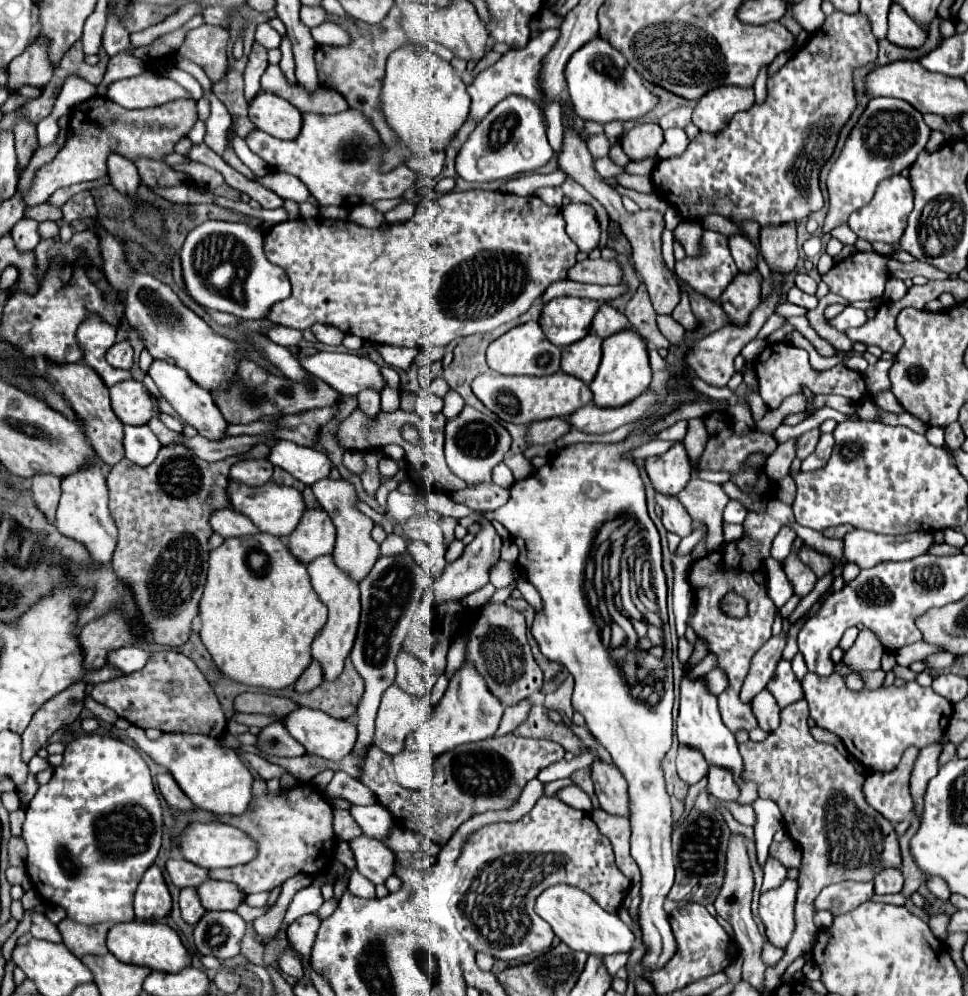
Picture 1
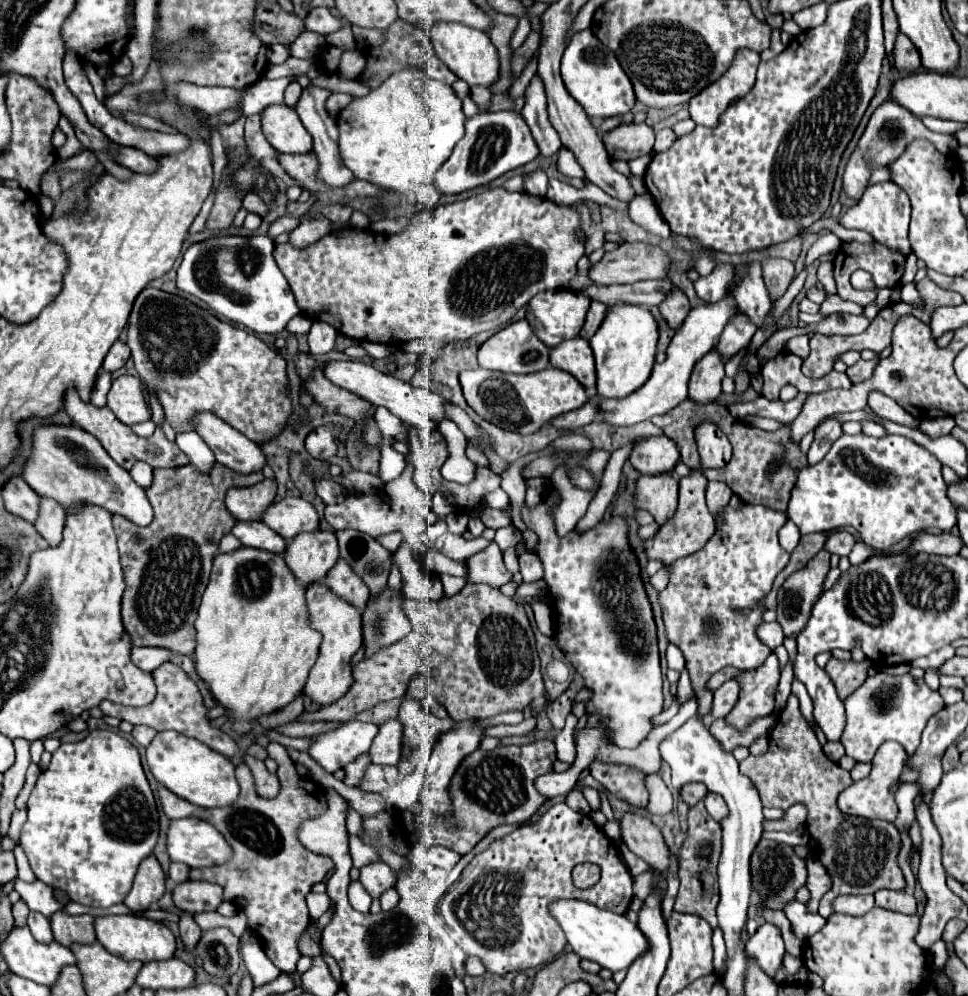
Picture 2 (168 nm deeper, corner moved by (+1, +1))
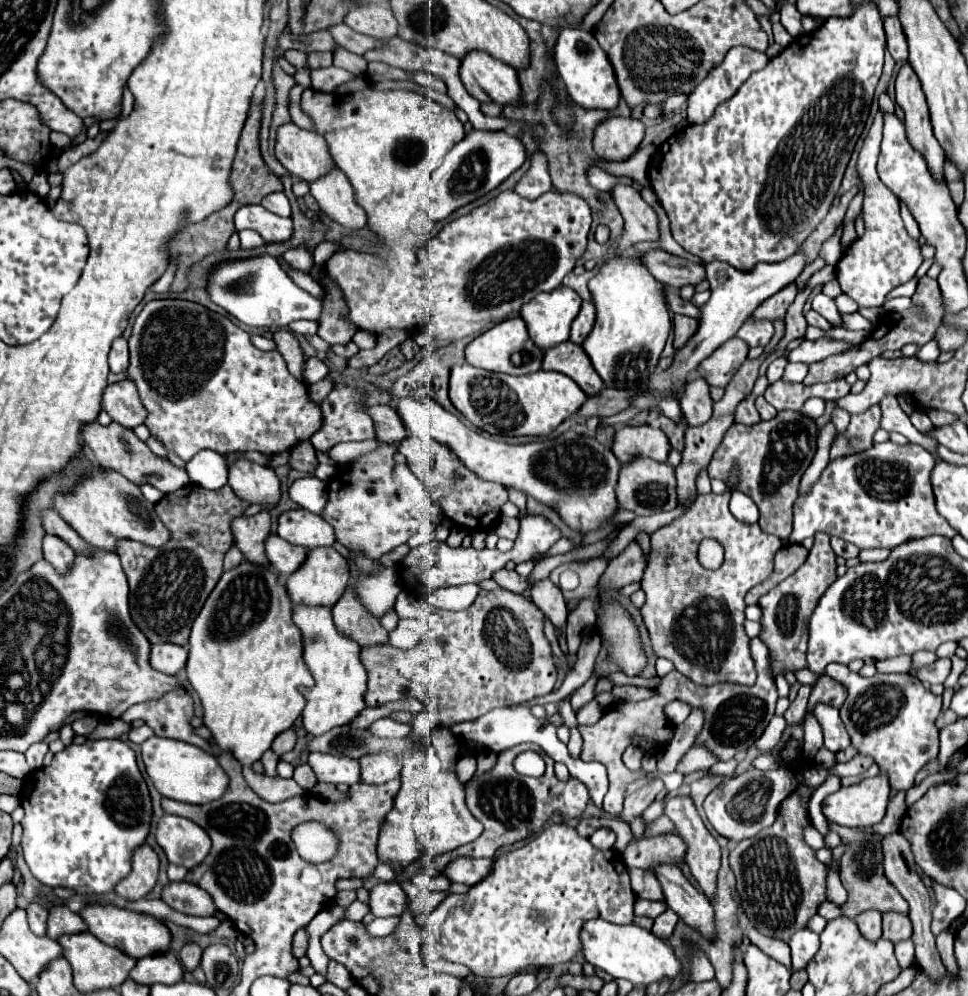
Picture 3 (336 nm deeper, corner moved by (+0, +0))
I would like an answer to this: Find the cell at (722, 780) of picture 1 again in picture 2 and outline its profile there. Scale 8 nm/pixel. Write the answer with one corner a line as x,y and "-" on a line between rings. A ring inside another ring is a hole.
708,794
708,796
704,798
704,804
706,804
708,814
710,814
716,822
722,822
722,818
728,816
728,806
724,804
724,798
722,798
722,796

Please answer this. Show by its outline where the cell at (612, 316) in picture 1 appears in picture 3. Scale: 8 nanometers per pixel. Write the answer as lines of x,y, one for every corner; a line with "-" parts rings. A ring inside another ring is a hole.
583,301
579,315
575,317
575,321
571,325
571,337
569,339
573,343
581,345
585,341
585,337
591,333
593,325
595,325
595,313
597,313
597,309
595,309
593,301

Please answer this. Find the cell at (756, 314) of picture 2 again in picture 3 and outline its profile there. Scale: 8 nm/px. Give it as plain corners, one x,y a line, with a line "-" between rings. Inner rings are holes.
751,315
739,329
737,337
741,337
743,341
749,343
749,347
755,347
755,345
767,345
769,339
773,335
773,323
771,321
761,321
757,319
755,315

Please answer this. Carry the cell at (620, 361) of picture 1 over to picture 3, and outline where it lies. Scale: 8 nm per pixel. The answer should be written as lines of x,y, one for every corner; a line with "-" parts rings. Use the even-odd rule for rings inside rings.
613,257
601,273
589,281
597,309
595,327
583,347
605,387
633,389
655,371
665,341
671,333
671,317
663,299
663,283
655,281
637,257

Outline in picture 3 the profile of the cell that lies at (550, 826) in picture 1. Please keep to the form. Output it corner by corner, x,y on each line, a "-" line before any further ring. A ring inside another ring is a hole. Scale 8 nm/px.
553,823
521,849
501,851
493,859
485,879
471,885
467,893
453,895
453,907
437,929
443,945
441,955
467,965
477,977
511,977
531,969
569,963
581,951
579,929
587,919
601,917
611,923
631,923
633,903
635,893
621,853
615,849
597,849
569,823

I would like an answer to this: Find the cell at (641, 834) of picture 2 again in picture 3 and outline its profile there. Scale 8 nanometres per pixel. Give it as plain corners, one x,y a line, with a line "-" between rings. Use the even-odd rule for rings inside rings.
661,863
655,867
655,877
663,887
667,905
691,927
705,937
713,937
713,909
709,899
697,891
677,865

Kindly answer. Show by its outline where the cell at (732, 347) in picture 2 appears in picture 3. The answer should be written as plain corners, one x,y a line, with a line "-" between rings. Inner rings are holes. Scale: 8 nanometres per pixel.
733,337
725,341
717,351
713,351
711,357
707,357
699,365
699,373
709,381
709,385
727,387
735,371
747,359
747,353
749,353
749,345
743,339

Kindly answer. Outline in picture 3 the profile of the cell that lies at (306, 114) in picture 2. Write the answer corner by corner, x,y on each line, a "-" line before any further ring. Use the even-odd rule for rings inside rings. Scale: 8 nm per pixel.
337,165
331,167
325,177
311,181
309,187
321,211
325,211
333,221
351,231
357,231
367,223
365,209
357,203
349,179

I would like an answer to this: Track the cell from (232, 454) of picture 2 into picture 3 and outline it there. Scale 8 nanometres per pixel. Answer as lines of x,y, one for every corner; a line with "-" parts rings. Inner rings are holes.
237,459
229,465
229,485
249,503
263,503
265,509
279,501
279,479
271,467
257,465
249,459

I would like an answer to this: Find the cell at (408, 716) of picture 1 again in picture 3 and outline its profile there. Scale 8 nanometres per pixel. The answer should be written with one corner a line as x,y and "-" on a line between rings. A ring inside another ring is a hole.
381,751
381,753
371,753
359,759
361,763
361,781
363,783
385,783
391,779
399,777
401,763
395,753

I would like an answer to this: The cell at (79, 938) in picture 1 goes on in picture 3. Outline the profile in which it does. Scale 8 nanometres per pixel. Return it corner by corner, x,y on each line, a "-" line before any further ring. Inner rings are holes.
57,905
49,911
47,921
47,937
59,939
65,933
81,933
87,931
85,921
79,917
79,913
69,911
65,905

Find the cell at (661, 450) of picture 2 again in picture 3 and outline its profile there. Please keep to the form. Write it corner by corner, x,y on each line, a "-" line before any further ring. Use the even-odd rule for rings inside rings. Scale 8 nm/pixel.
641,425
641,427
621,427
615,431
613,453
617,455
621,465
627,465
637,457
649,457
663,463
667,461
669,451
671,451
669,439
657,427

